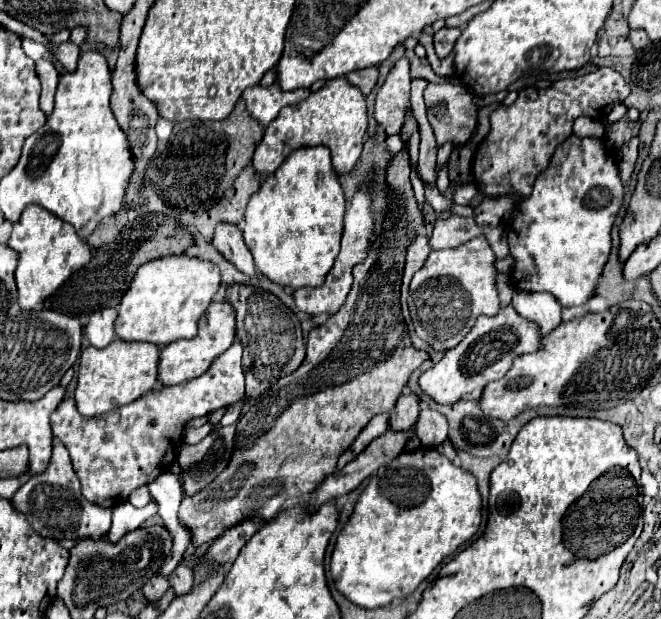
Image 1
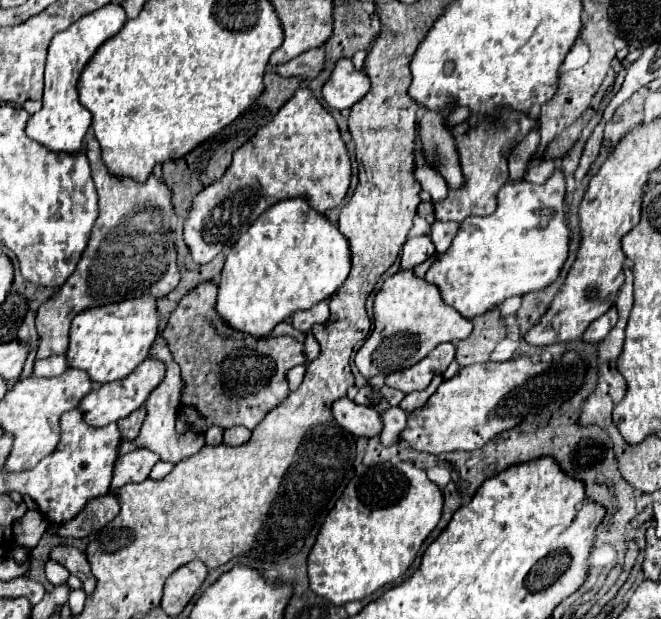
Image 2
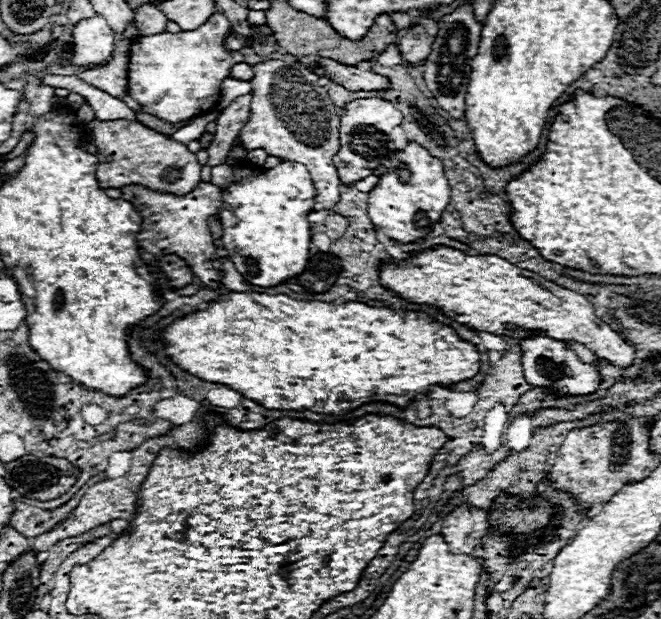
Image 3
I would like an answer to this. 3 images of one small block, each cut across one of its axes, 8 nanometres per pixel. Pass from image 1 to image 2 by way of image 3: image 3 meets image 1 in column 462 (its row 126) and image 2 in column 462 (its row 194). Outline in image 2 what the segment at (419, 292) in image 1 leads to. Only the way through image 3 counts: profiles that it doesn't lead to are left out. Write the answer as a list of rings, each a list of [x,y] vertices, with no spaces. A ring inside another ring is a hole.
[[[400,270],[390,276],[374,298],[374,326],[362,348],[356,352],[354,364],[358,372],[370,380],[380,374],[398,372],[420,362],[432,348],[442,342],[458,342],[470,336],[472,322],[440,300],[434,284],[412,276],[412,270]]]

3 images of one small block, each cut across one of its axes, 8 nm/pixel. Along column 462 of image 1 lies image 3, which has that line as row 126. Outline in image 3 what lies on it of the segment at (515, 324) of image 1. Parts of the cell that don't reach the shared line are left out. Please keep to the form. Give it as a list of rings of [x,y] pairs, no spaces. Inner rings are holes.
[[[382,98],[368,100],[352,100],[342,108],[340,114],[340,150],[334,156],[334,164],[338,176],[346,184],[354,184],[372,174],[376,166],[380,166],[390,154],[396,150],[394,142],[388,138],[394,126],[402,124],[402,114]]]

